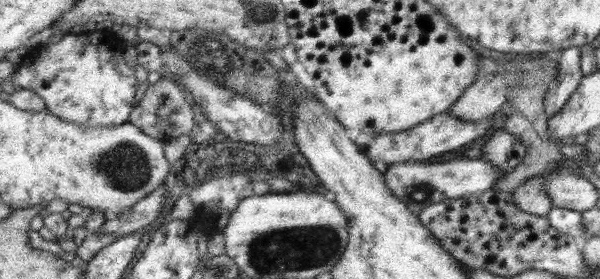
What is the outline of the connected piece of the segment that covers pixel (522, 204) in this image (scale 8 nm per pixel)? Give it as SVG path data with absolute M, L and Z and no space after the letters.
M540 174L535 177L530 177L526 179L521 185L514 188L512 191L512 200L514 200L514 204L520 208L520 210L534 214L536 216L546 216L548 211L552 209L552 200L550 200L550 196L546 194L545 188L545 179L546 175L552 174Z

